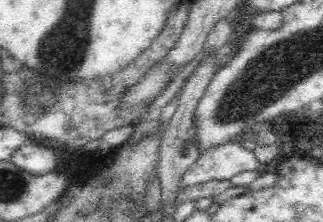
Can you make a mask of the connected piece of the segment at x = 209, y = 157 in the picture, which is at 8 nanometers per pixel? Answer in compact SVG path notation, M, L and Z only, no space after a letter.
M242 140L225 143L206 150L186 171L180 187L199 185L212 179L230 180L234 175L250 169L268 171L266 165L258 163L252 150L242 146Z

